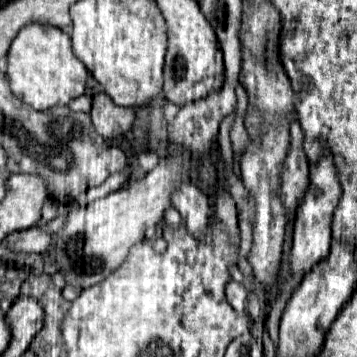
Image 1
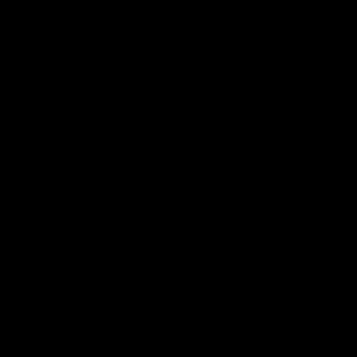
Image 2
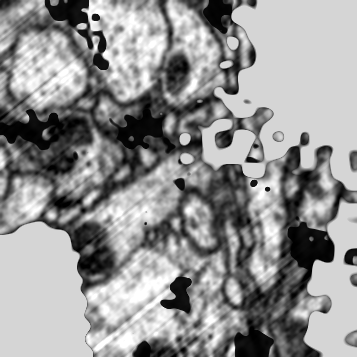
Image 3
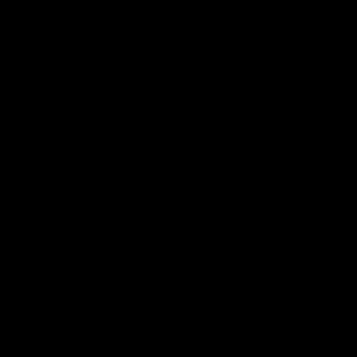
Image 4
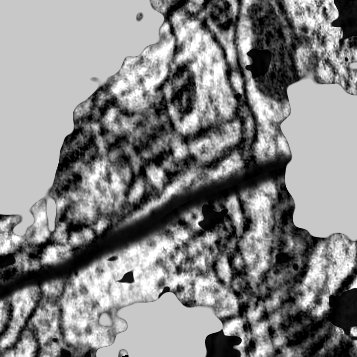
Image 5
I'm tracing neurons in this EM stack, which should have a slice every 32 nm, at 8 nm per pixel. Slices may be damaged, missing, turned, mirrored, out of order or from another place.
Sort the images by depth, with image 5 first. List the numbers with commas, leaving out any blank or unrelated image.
5, 3, 1

